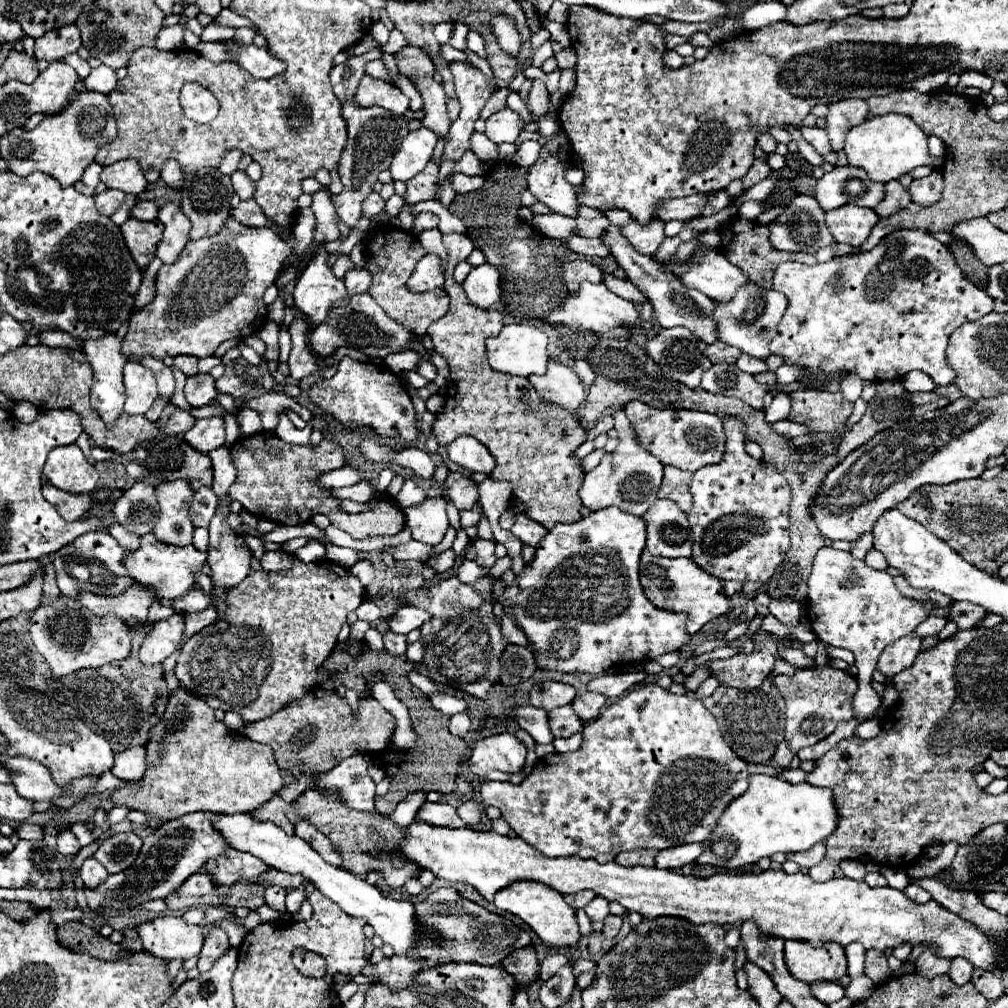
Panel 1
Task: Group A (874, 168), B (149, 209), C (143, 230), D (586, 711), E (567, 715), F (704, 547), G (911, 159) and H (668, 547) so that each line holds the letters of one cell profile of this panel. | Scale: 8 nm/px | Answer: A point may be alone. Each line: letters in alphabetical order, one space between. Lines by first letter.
A G
B
C
D
E
F
H

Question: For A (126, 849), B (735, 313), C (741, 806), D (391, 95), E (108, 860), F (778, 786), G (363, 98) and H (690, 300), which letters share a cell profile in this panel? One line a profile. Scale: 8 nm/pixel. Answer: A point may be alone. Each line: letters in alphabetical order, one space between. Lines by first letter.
A E
B
C F
D G
H

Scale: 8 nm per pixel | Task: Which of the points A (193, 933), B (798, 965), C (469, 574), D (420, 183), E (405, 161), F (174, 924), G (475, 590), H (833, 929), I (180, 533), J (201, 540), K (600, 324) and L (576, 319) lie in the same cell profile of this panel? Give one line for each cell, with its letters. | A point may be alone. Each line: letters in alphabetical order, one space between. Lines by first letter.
A F
B
C
D
E
G
H
I
J
K L

